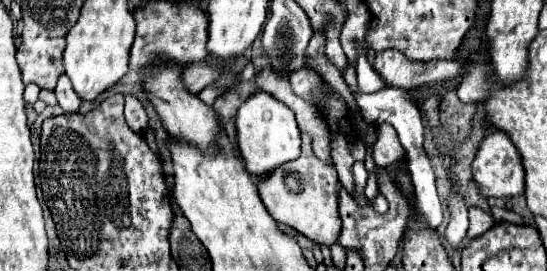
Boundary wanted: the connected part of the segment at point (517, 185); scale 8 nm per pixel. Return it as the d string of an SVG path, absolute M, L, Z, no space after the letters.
M494 131L482 141L476 153L476 159L472 163L472 171L482 197L512 197L512 195L522 195L526 189L526 183L524 183L526 173L524 173L522 157L514 147L512 139L506 137L504 131Z

